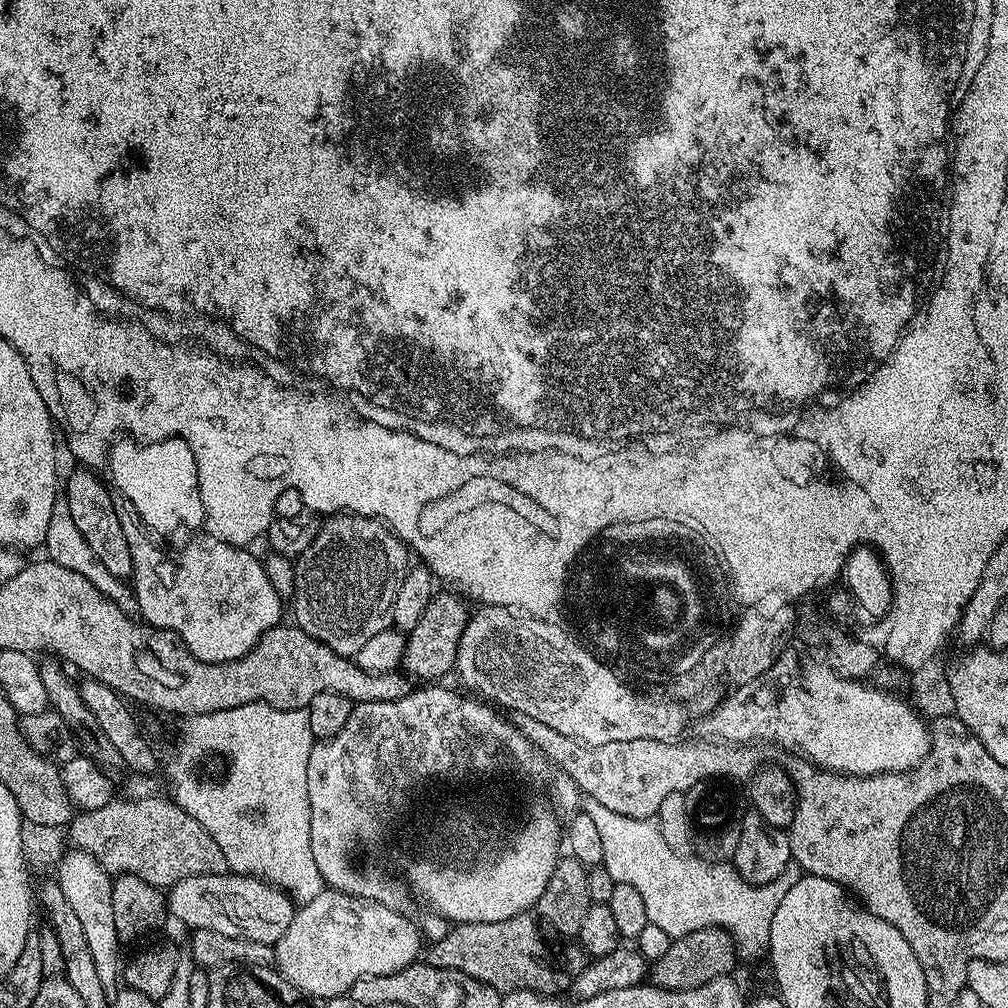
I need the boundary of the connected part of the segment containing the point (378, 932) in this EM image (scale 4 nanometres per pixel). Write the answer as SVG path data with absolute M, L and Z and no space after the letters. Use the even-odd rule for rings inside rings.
M325 887L324 891L318 894L318 898L299 905L293 911L290 926L286 926L286 934L282 934L282 938L278 938L274 945L274 967L305 997L317 996L321 1002L327 1002L337 996L351 993L354 982L367 980L369 976L394 974L417 963L422 952L422 932L403 915L403 911L377 901L361 899Z

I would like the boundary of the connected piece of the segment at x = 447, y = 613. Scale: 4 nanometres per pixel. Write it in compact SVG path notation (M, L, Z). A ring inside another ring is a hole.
M448 592L434 595L417 625L407 633L402 668L413 681L440 682L447 672L451 673L456 667L458 644L462 642L462 634L468 625L470 608L459 595Z

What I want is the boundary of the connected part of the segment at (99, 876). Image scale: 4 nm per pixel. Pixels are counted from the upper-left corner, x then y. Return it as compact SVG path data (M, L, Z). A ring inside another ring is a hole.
M68 850L63 853L54 880L59 884L62 894L66 894L66 902L70 902L74 915L81 922L86 942L90 945L90 955L94 958L94 967L98 970L98 978L104 985L112 986L122 972L121 961L116 961L122 941L118 938L118 930L114 930L113 877L89 852Z

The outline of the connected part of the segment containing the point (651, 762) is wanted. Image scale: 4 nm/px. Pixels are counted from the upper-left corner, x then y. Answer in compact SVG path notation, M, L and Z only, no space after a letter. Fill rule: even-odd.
M521 712L515 713L514 723L517 730L535 746L537 753L557 764L560 767L557 769L569 776L587 799L602 802L602 806L616 814L626 814L626 818L651 820L669 794L687 794L703 780L727 778L744 782L750 776L749 769L744 769L745 749L740 746L725 746L704 738L696 738L693 744L671 740L581 744Z

